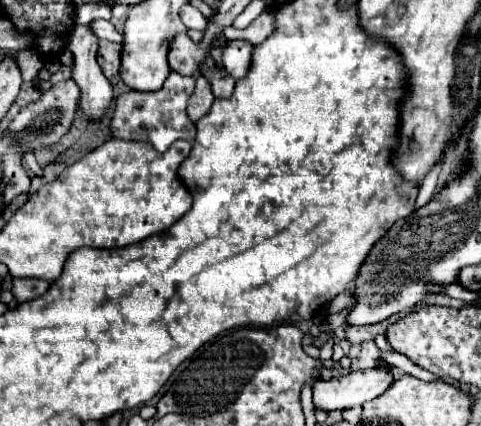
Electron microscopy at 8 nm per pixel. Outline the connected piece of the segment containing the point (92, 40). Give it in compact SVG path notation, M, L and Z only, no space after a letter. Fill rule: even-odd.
M75 26L67 46L75 56L71 76L81 90L79 108L89 118L99 120L113 100L113 86L95 60L97 36L89 30L89 26Z

